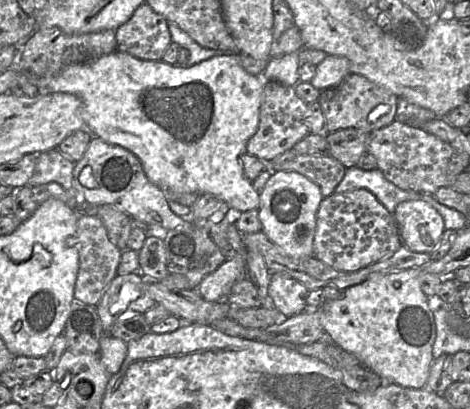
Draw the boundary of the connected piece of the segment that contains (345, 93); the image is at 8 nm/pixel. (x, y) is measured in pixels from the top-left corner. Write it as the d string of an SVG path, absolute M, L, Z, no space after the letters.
M350 74L337 86L321 90L318 101L327 133L344 128L371 132L390 125L396 118L399 97L360 74Z

